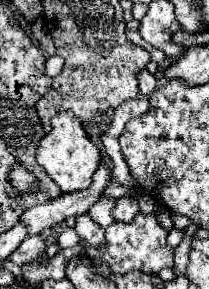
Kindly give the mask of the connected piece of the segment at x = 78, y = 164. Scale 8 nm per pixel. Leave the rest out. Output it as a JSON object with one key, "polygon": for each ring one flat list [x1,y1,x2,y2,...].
{"polygon":[[61,111,61,115,55,115,51,119,51,131,39,141,37,151,37,163,47,171,47,175,61,187,61,191,83,191,91,185,91,177,99,167,101,151,97,145,91,143,83,123,71,113]]}

